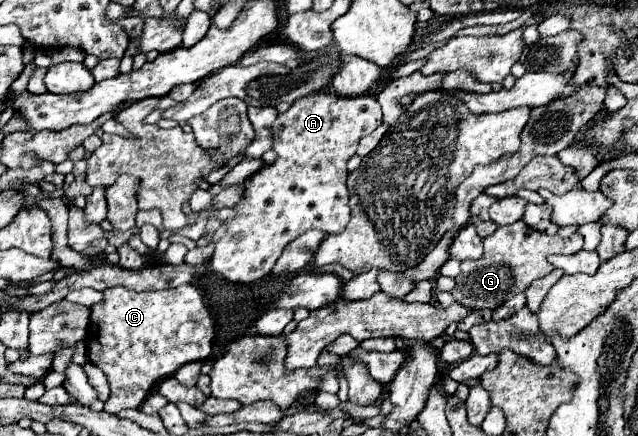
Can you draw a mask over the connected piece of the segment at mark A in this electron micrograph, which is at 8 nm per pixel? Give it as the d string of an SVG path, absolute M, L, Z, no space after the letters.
M310 94L298 98L274 124L276 162L264 166L242 184L238 216L226 224L226 236L216 242L212 268L240 284L256 282L270 274L284 246L310 228L336 234L350 220L346 162L356 154L362 136L382 124L382 110L374 96L336 98L336 94Z

